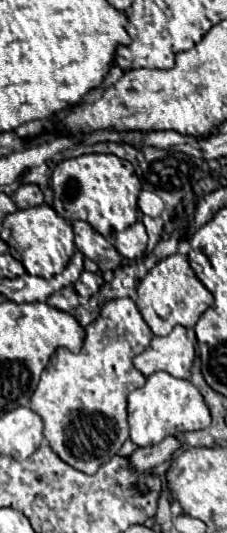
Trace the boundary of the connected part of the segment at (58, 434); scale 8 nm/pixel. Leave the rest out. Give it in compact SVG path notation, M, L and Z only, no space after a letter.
M131 298L109 300L101 310L101 314L97 316L97 320L93 320L93 324L85 328L85 332L87 332L87 338L81 352L73 354L67 348L57 348L51 362L41 374L39 386L31 396L29 408L41 416L45 424L43 434L49 446L53 448L53 452L57 452L57 456L69 466L73 466L75 470L81 470L85 474L95 474L97 468L109 458L113 458L123 446L123 442L129 438L127 396L129 392L145 384L145 376L139 370L135 370L133 358L149 346L153 332L145 324L141 312L137 310Z

